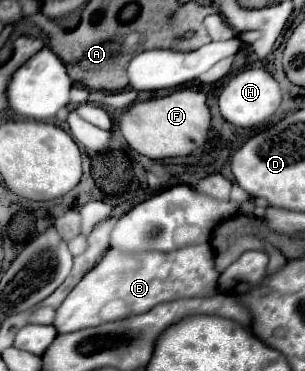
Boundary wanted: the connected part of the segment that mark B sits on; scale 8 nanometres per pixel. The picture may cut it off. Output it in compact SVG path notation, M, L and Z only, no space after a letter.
M209 244L185 246L171 254L125 254L121 250L107 250L101 262L83 276L83 280L57 308L53 324L59 334L65 334L143 314L161 302L193 296L213 296L217 294L217 278L219 274L213 268L213 250Z

